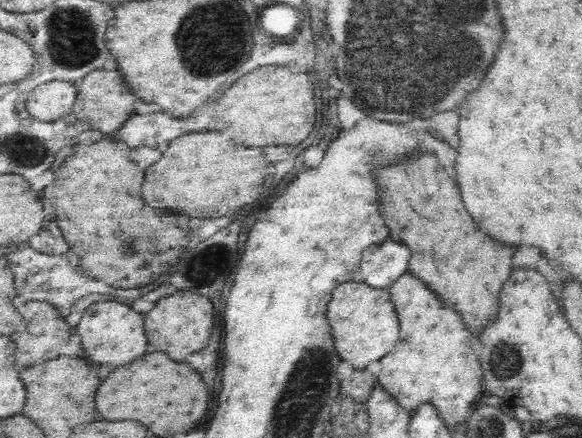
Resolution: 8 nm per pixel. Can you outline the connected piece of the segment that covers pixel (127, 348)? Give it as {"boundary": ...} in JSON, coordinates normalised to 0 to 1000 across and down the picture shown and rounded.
{"boundary":[[[174,685],[149,701],[129,760],[139,767],[143,804],[149,808],[153,822],[160,822],[167,831],[184,831],[184,836],[201,840],[201,836],[229,826],[232,817],[249,808],[253,767],[249,767],[246,731],[249,731],[246,717],[225,708],[215,694]]]}

